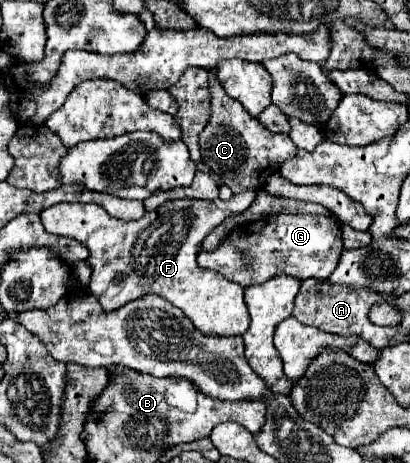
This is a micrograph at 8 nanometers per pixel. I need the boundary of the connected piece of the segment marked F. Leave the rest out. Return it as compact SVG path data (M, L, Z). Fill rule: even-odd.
M260 188L244 190L230 200L216 198L210 202L170 200L134 222L116 220L98 204L54 204L42 210L40 218L50 234L76 238L90 250L86 258L92 268L88 288L106 312L114 312L146 294L156 294L180 308L204 336L242 336L250 326L244 288L214 270L200 268L196 254L204 236L224 218L244 212L258 192Z

